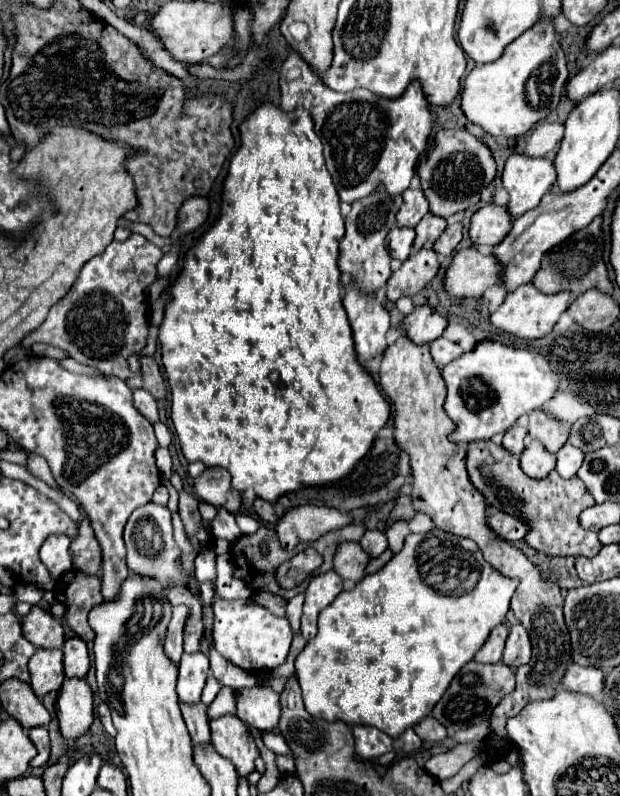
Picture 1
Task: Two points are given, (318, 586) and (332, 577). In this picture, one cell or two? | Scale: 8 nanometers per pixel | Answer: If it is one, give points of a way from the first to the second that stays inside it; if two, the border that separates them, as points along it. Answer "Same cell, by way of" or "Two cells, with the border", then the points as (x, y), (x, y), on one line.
Same cell, by way of (318, 582)

